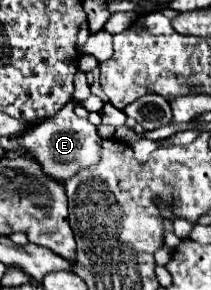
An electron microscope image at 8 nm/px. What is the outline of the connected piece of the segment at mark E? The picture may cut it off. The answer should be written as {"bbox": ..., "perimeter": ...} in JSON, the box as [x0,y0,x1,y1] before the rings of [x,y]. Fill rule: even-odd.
{"bbox":[19,103,103,183],"perimeter":[[[69,103],[69,107],[63,107],[57,115],[47,117],[41,123],[29,127],[19,137],[19,145],[27,151],[27,155],[33,157],[41,165],[45,175],[49,175],[51,179],[59,183],[65,183],[79,169],[99,163],[101,143],[103,143],[103,137],[97,133],[95,125],[91,125],[87,119],[79,119],[73,113],[73,103]]]}

